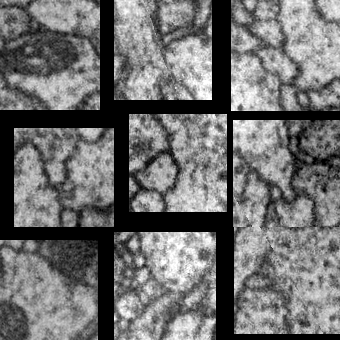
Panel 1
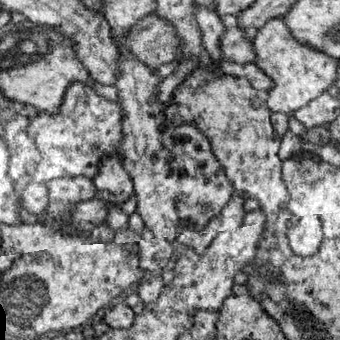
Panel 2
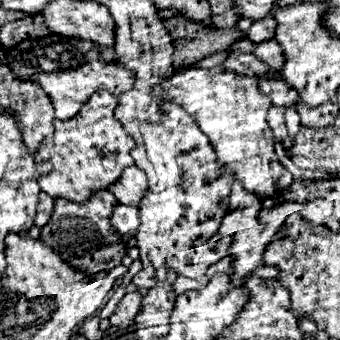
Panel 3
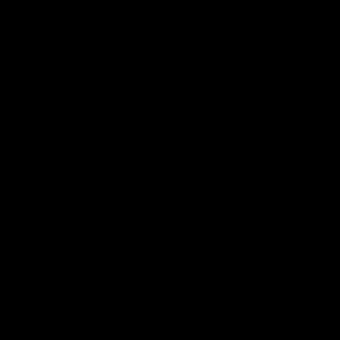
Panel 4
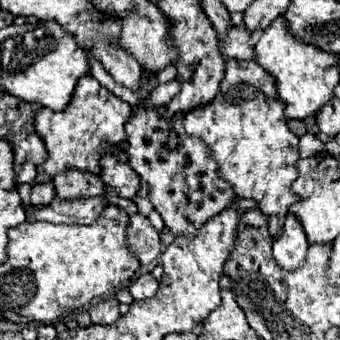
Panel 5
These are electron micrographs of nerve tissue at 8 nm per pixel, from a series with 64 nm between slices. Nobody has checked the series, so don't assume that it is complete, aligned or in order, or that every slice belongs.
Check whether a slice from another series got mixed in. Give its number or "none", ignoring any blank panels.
none

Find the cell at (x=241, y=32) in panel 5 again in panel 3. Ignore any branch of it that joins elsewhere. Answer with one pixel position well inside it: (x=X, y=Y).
(x=268, y=50)

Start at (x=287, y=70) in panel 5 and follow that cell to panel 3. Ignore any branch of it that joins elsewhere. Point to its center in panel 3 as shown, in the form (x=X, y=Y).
(x=318, y=64)

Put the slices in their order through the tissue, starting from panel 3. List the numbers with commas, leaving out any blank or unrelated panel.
3, 1, 2, 5

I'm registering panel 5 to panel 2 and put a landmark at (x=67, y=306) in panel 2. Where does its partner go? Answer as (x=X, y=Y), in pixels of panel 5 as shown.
(x=56, y=299)

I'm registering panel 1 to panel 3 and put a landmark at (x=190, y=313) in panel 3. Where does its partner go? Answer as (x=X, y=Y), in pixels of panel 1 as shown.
(x=176, y=339)

